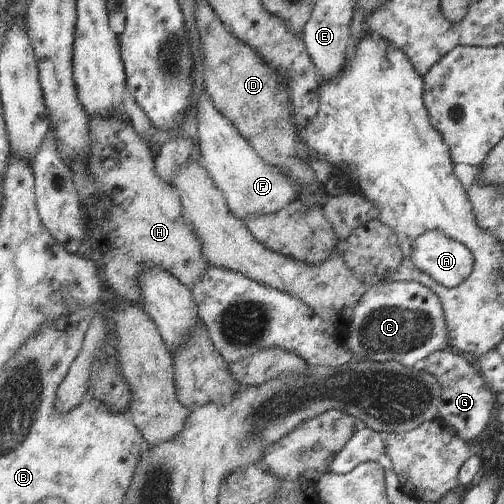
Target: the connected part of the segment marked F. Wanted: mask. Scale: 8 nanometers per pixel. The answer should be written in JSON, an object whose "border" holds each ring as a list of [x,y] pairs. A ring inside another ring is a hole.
{"border":[[[205,92],[196,97],[193,114],[198,136],[197,148],[200,152],[199,164],[206,169],[210,179],[222,192],[233,216],[243,221],[249,215],[271,214],[296,200],[298,188],[302,185],[297,185],[274,166],[265,164],[234,125],[214,107],[213,101]]]}

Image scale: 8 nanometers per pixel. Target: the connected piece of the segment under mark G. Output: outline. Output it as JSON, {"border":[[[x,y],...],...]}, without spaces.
{"border":[[[451,351],[432,352],[427,358],[418,360],[414,364],[417,369],[425,369],[432,374],[440,384],[440,403],[438,404],[438,417],[445,423],[455,429],[456,435],[468,444],[479,440],[491,408],[493,408],[494,396],[486,388],[482,376],[477,372],[474,364],[464,355],[453,354]]]}

